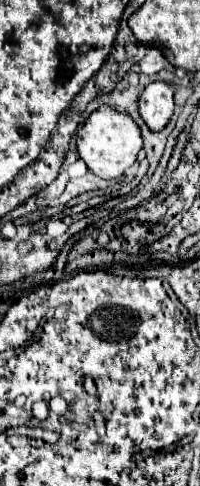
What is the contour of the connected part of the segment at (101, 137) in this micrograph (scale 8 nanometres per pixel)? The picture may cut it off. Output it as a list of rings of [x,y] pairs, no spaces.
[[[98,107],[76,133],[76,151],[86,167],[100,179],[120,177],[130,165],[134,165],[138,151],[142,149],[142,135],[138,125],[128,113],[120,113],[114,107]]]

